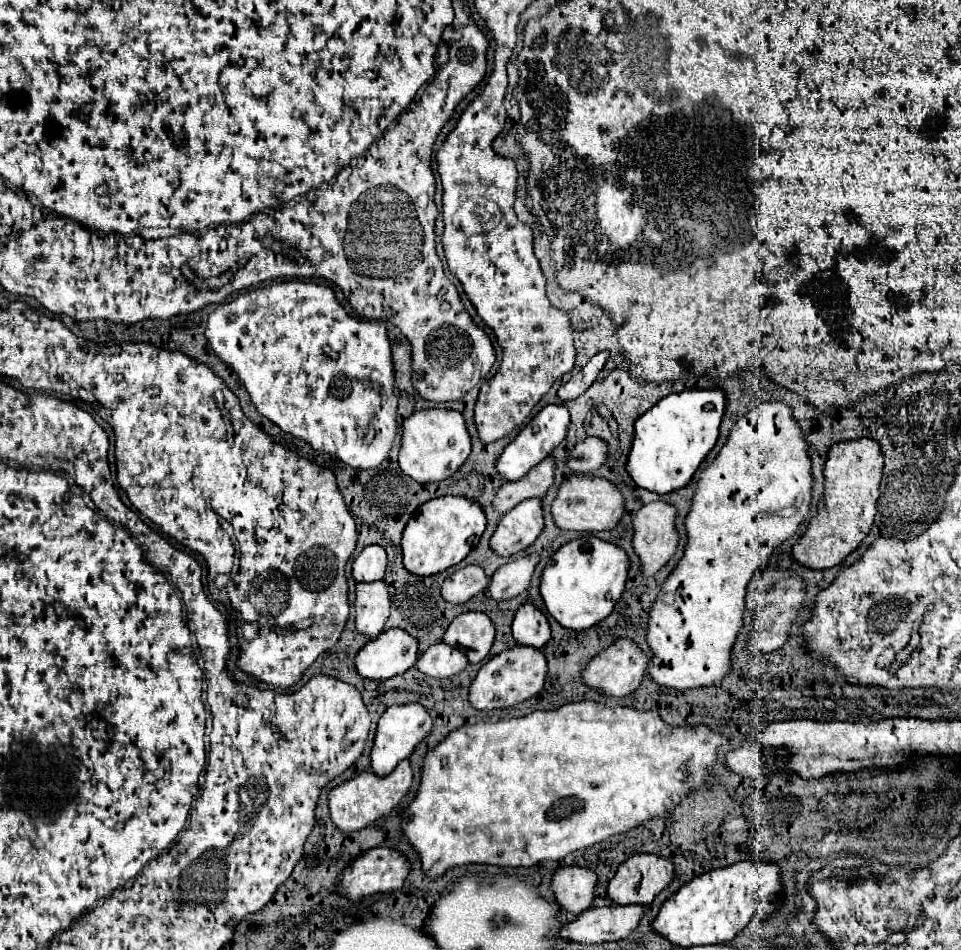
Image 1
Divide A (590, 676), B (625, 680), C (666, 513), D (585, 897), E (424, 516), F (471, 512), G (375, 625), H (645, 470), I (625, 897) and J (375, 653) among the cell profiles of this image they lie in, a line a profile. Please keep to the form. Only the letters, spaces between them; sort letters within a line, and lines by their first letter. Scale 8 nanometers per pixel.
A B
C
D
E F
G
H
I
J

